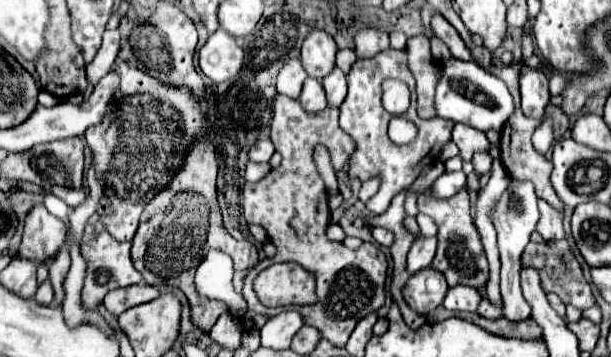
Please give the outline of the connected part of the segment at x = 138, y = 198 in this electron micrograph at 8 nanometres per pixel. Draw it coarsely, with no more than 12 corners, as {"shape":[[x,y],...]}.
{"shape":[[118,60],[106,116],[84,132],[112,206],[136,234],[148,200],[202,132],[184,86]]}

